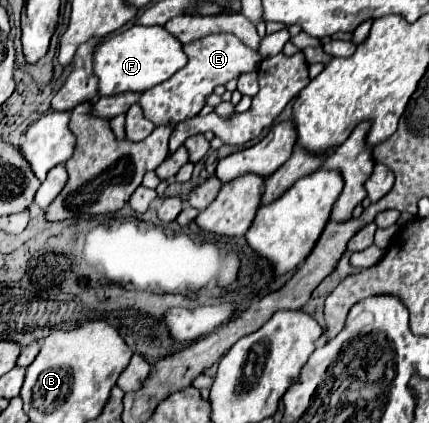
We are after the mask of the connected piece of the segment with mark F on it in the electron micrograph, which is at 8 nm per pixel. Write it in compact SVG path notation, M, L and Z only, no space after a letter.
M131 25L103 41L93 57L93 71L99 77L99 95L113 95L121 91L147 91L187 65L183 43L165 31L161 25Z

